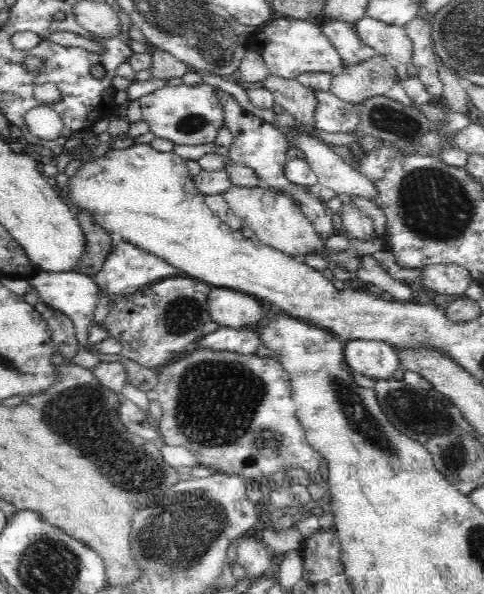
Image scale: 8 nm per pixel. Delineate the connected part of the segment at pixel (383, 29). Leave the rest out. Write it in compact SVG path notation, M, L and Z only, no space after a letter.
M369 16L359 19L354 24L359 36L375 48L377 54L391 56L396 63L409 63L412 47L404 27L387 25Z

